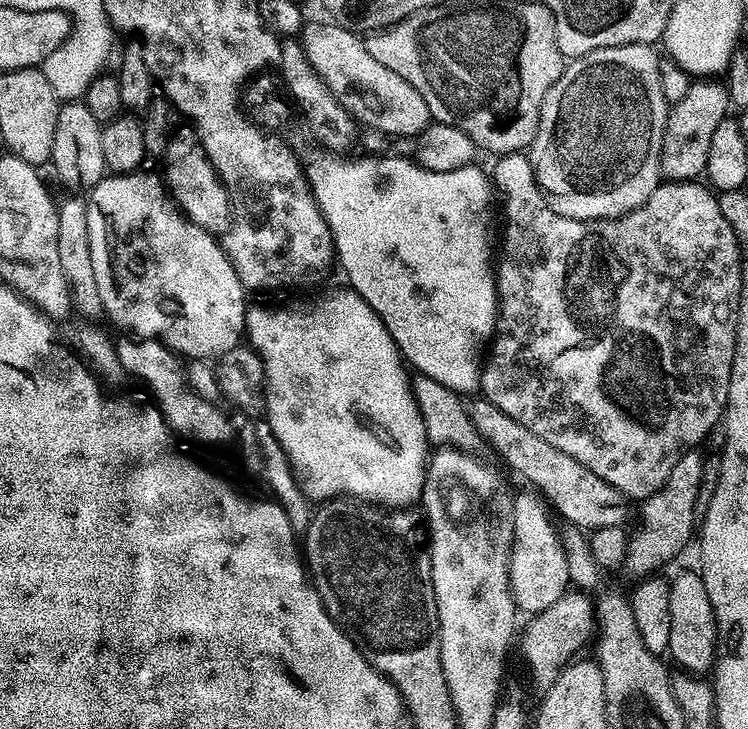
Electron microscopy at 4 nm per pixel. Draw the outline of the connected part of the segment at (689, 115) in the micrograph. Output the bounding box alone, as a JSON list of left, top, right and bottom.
[660,82,730,182]

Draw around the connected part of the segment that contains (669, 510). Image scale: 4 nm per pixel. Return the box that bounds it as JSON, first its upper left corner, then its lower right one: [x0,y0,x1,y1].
[622,450,704,578]

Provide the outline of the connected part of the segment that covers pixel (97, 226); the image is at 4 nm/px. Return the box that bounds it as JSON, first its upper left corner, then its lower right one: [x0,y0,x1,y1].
[86,174,227,340]

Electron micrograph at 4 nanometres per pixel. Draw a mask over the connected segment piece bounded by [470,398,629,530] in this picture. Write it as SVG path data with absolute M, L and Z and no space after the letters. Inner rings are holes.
M477 398L470 404L470 410L476 421L476 428L486 437L487 443L489 440L510 467L541 489L538 490L543 497L560 511L563 521L580 530L595 530L606 526L618 528L625 523L623 520L628 514L629 501L624 493L610 486L610 482L598 478L594 470L584 470L582 462L574 462L570 454L562 454L558 446L550 446L546 438L538 438L534 430L526 430L522 422L514 422L510 414L498 410L498 406L494 406L489 400ZM578 474L580 477L576 477Z

